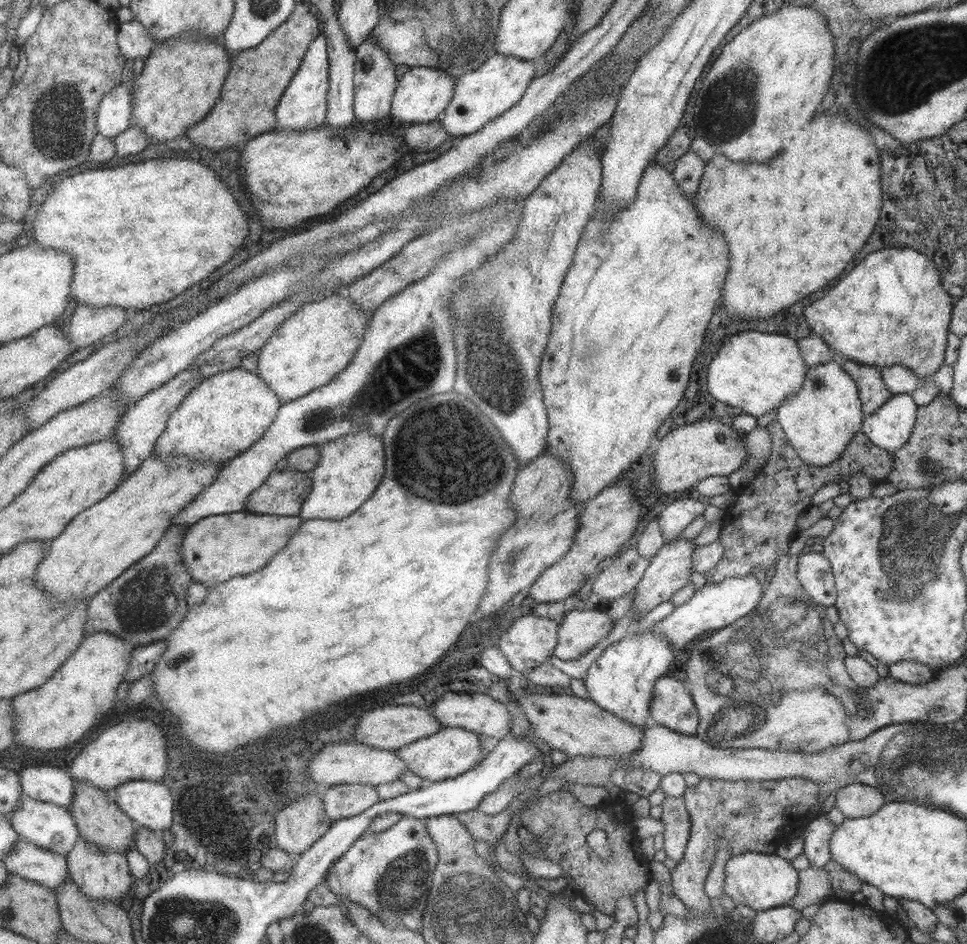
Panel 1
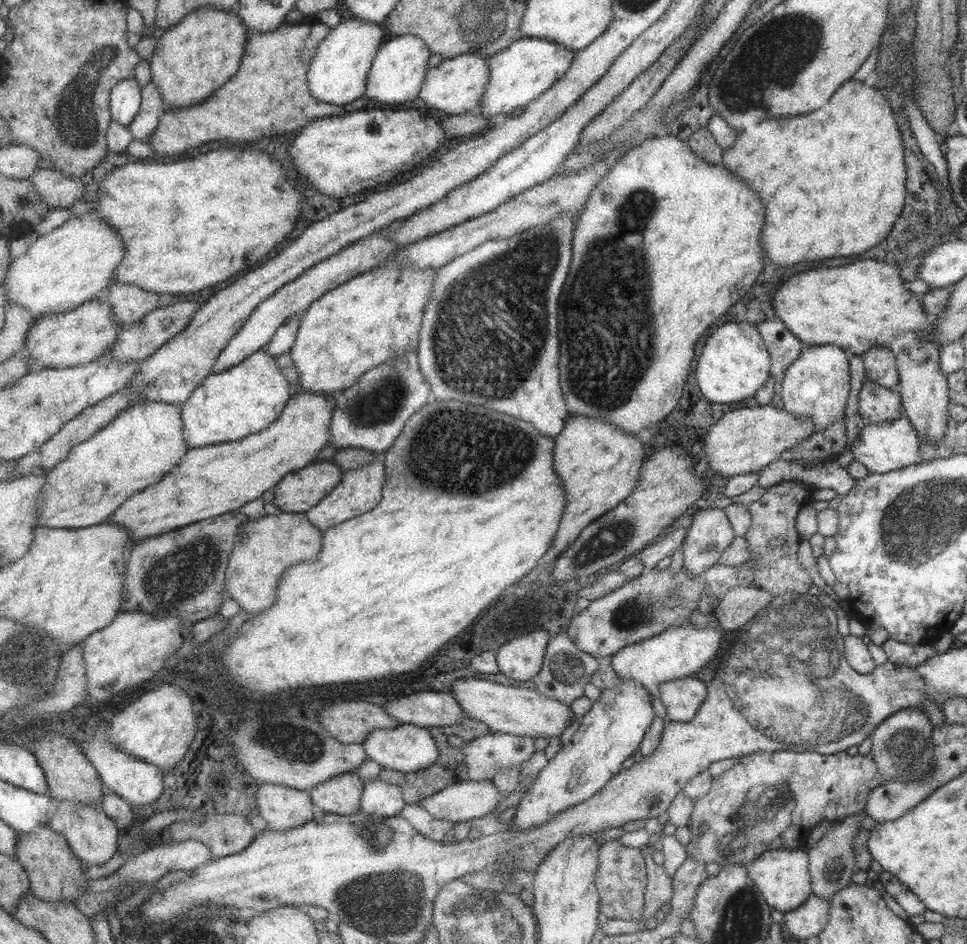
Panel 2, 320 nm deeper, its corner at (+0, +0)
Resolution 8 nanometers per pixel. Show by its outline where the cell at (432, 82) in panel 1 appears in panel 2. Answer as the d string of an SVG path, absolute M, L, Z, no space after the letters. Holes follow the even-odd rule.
M477 53L442 59L437 66L427 69L415 102L421 102L423 108L435 108L450 115L471 112L481 105L484 90L488 85L488 74L490 74L488 57Z

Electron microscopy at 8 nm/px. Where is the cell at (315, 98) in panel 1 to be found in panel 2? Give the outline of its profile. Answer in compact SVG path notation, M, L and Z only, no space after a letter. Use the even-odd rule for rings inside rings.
M351 17L339 23L322 42L308 74L311 92L321 102L351 104L363 100L375 57L385 42L385 24Z

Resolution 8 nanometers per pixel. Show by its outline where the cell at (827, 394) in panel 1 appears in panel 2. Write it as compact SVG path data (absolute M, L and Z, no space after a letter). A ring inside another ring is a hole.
M806 345L780 378L783 408L804 421L811 421L814 433L821 433L835 422L843 422L845 400L849 394L848 358L835 345Z

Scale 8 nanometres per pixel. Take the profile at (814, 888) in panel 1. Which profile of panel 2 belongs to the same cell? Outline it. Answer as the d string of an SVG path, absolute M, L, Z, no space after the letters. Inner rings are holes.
M863 812L859 814L851 814L851 816L843 817L840 820L836 820L833 823L833 828L821 836L821 838L812 844L811 847L806 848L808 854L808 873L810 874L812 894L822 899L829 899L838 890L845 888L851 884L851 874L856 872L855 867L855 854L853 853L853 838L857 834L857 830L860 829L860 817Z

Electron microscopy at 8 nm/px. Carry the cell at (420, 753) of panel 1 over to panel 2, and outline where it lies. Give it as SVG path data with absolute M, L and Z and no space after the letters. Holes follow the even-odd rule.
M407 723L401 724L395 730L381 729L375 731L367 738L364 746L367 748L369 759L383 767L408 773L425 768L427 765L433 765L433 762L437 760L437 754L439 754L439 748L435 748L435 740L428 728Z

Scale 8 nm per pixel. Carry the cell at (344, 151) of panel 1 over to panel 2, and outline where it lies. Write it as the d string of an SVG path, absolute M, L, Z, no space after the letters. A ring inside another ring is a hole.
M415 108L409 110L357 110L351 114L331 116L308 124L304 129L295 132L297 140L291 148L291 160L295 168L305 176L313 188L321 194L329 194L335 198L345 198L357 194L365 188L369 192L376 183L390 183L401 175L407 174L415 164L426 163L425 158L433 154L445 139L448 138L442 124L434 120L428 112L421 112Z

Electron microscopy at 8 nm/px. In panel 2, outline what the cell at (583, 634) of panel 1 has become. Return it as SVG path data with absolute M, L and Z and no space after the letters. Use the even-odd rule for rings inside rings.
M715 563L695 576L683 566L675 572L649 569L605 596L592 600L571 619L566 633L579 650L598 659L605 658L633 642L651 638L672 626L689 623L689 616L697 609L702 594L710 592L719 599L730 588L742 584L750 586L756 573L754 570L756 568L747 563L737 566Z

